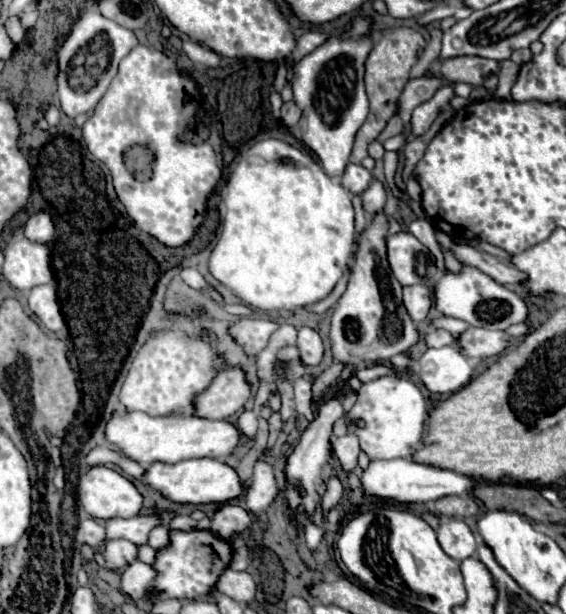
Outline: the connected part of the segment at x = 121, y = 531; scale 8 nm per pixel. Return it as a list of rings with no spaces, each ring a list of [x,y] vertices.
[[[157,513],[151,515],[135,515],[129,519],[109,519],[105,529],[109,539],[127,539],[135,545],[145,545],[147,535],[153,527],[161,525],[161,517]]]

